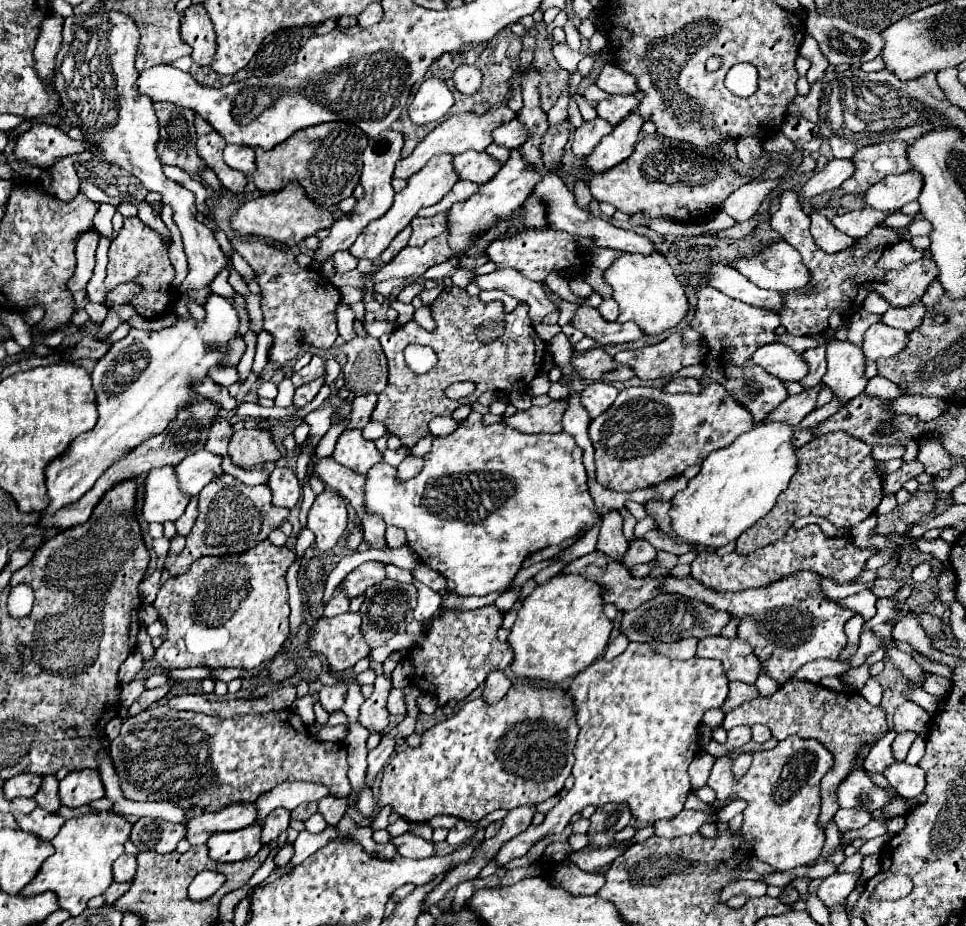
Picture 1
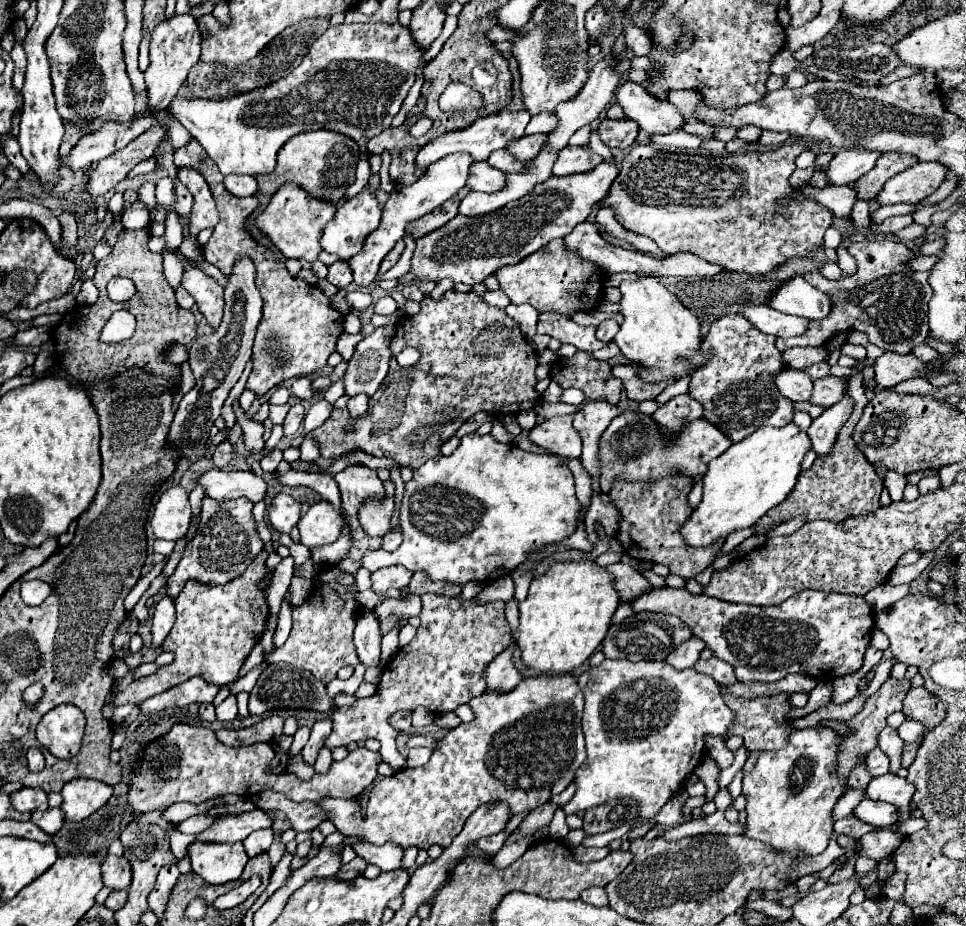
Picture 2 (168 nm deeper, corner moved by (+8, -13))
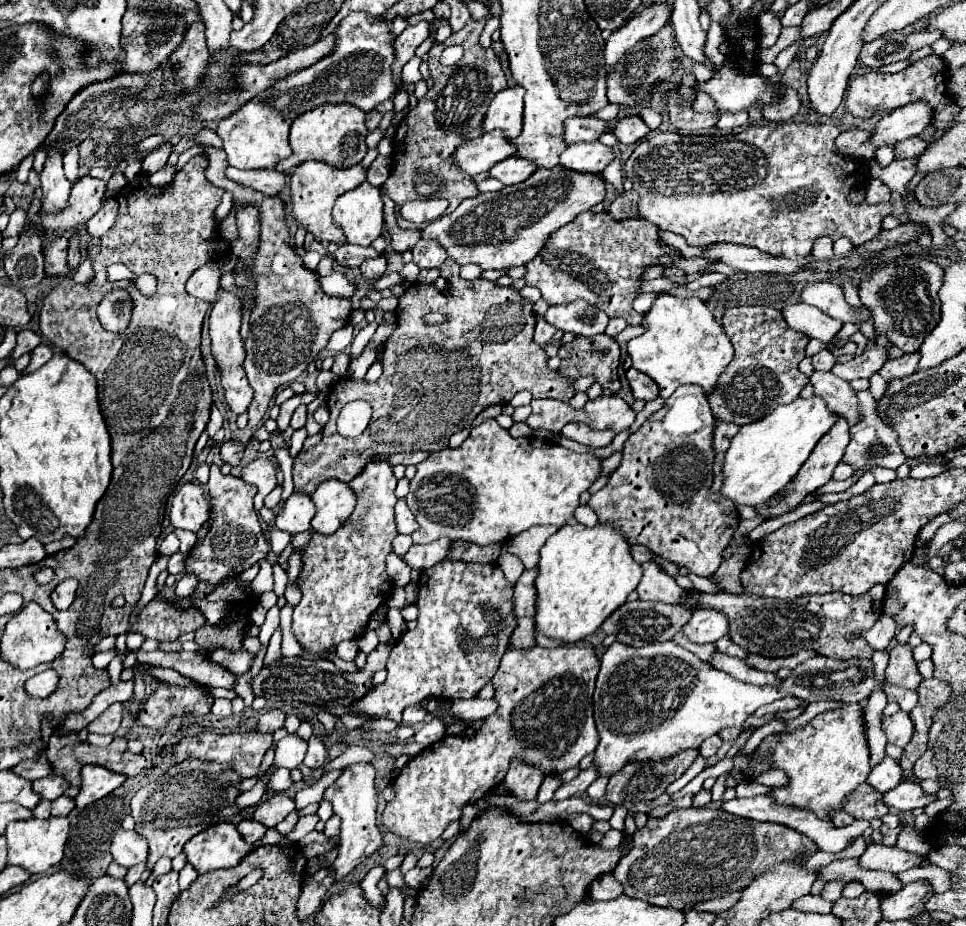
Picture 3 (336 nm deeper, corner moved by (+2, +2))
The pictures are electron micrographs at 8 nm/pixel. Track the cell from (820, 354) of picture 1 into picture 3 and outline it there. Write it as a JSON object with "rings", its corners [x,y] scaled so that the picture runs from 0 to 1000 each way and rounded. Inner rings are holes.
{"rings":[[[851,377],[849,381],[845,381],[845,383],[841,386],[841,396],[843,396],[845,401],[859,401],[859,398],[863,396],[863,392],[865,392],[865,386],[863,386],[863,381],[859,381],[857,377]]]}

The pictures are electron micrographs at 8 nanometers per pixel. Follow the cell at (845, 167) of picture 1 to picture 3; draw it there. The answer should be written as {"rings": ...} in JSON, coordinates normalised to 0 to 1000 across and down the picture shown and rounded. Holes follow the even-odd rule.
{"rings":[[[957,109],[940,111],[936,116],[930,116],[925,122],[917,124],[913,131],[909,131],[901,154],[905,159],[925,157],[940,148],[952,146],[965,131],[967,118],[963,118],[963,113],[959,113]]]}

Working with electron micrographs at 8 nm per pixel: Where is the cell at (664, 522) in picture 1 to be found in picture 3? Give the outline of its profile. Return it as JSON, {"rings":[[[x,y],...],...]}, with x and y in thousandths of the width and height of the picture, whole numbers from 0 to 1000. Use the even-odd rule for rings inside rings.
{"rings":[[[706,416],[706,418],[702,418],[702,422],[700,422],[694,431],[689,431],[687,440],[685,440],[683,444],[679,444],[677,448],[673,448],[673,450],[669,452],[669,457],[667,457],[658,468],[654,468],[654,470],[650,472],[650,476],[648,476],[648,481],[646,481],[646,485],[644,485],[646,494],[644,494],[642,504],[634,511],[629,524],[627,524],[625,528],[621,528],[619,532],[615,532],[613,539],[611,539],[611,548],[617,552],[619,560],[621,560],[621,563],[627,563],[627,565],[634,563],[634,567],[638,567],[638,569],[650,580],[650,584],[652,584],[654,589],[658,589],[658,586],[660,586],[660,589],[667,589],[667,591],[671,591],[673,595],[677,595],[681,602],[685,602],[685,604],[689,604],[689,606],[694,606],[694,608],[698,608],[698,610],[702,610],[702,612],[710,612],[714,619],[720,619],[720,621],[725,621],[725,623],[733,623],[733,621],[737,621],[737,619],[745,612],[745,608],[747,608],[747,595],[749,595],[749,591],[756,586],[756,582],[758,582],[758,578],[760,578],[760,573],[762,573],[762,569],[764,569],[764,563],[766,563],[764,552],[762,552],[762,545],[760,545],[758,541],[752,541],[749,537],[745,537],[745,532],[737,532],[737,530],[735,530],[737,519],[739,519],[739,494],[741,494],[739,483],[737,483],[739,455],[741,455],[741,452],[739,452],[737,444],[735,444],[735,437],[733,437],[733,431],[731,431],[731,427],[729,427],[729,420],[725,420],[723,416]]]}

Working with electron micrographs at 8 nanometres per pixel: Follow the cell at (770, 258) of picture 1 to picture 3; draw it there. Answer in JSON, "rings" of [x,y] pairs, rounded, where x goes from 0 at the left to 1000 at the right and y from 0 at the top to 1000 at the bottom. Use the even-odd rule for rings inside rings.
{"rings":[[[841,306],[834,308],[830,314],[830,325],[836,329],[847,332],[855,340],[872,347],[872,349],[894,349],[901,347],[901,334],[892,332],[882,332],[874,325],[874,314],[863,308],[863,306]]]}

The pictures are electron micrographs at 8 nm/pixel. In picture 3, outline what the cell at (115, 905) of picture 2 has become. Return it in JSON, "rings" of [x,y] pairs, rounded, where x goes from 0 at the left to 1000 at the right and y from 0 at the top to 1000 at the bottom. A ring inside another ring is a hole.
{"rings":[[[143,932],[143,934],[139,934],[139,936],[135,936],[135,941],[133,941],[133,945],[130,945],[130,954],[133,956],[139,956],[141,951],[149,951],[151,947],[153,947],[153,938],[151,938],[151,932]]]}

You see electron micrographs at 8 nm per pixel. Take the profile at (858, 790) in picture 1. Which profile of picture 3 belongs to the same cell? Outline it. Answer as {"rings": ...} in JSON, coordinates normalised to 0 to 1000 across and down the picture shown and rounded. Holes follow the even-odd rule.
{"rings":[[[934,843],[930,850],[921,852],[915,859],[915,867],[930,876],[946,876],[950,871],[959,871],[961,867],[969,865],[969,859],[961,859],[954,854],[954,850],[946,843]]]}

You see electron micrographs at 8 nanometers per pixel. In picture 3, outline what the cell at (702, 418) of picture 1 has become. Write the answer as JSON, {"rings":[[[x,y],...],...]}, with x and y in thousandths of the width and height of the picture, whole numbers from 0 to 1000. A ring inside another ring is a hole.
{"rings":[[[743,455],[741,457],[741,465],[739,465],[739,487],[741,489],[749,489],[756,483],[758,472],[764,468],[764,459],[760,457],[752,457],[752,455]]]}

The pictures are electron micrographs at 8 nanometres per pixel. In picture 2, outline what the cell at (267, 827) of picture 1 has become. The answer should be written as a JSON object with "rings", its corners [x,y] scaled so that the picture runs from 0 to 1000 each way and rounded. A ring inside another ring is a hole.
{"rings":[[[273,894],[273,896],[265,896],[261,898],[255,907],[253,907],[253,916],[255,916],[255,922],[259,927],[275,920],[284,909],[284,896],[282,894]]]}

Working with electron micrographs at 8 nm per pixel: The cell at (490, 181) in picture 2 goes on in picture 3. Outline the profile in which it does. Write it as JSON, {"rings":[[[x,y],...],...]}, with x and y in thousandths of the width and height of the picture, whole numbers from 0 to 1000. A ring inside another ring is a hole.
{"rings":[[[532,167],[532,170],[526,170],[518,176],[513,176],[507,183],[507,189],[518,193],[522,200],[536,200],[536,198],[545,195],[555,183],[557,180],[551,174],[545,174],[545,172],[538,172],[536,167]]]}

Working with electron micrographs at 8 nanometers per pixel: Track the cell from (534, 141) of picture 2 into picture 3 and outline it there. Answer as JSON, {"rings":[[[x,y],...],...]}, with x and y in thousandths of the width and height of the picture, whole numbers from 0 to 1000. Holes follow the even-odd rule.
{"rings":[[[611,124],[611,126],[594,126],[586,131],[586,144],[584,150],[588,157],[600,154],[600,152],[617,152],[623,144],[631,141],[629,133]]]}

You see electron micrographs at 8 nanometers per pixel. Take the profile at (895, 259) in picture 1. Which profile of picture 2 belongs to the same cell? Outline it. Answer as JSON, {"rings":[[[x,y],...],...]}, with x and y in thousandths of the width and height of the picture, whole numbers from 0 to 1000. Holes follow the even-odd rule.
{"rings":[[[946,276],[944,281],[940,281],[940,289],[944,289],[944,292],[963,292],[965,289],[965,285],[969,283],[969,276]]]}

